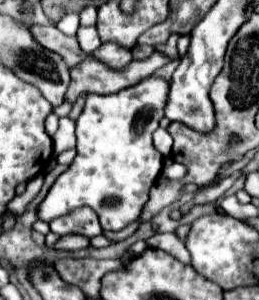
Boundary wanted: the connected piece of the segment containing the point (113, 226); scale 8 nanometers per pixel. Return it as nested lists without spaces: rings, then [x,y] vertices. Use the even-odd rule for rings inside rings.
[[[149,76],[137,86],[111,96],[89,94],[77,118],[77,156],[39,204],[37,218],[51,222],[77,208],[89,206],[97,212],[103,230],[123,230],[137,220],[149,200],[151,184],[155,184],[163,168],[163,156],[153,146],[153,132],[163,118],[167,90],[167,80]],[[109,196],[117,196],[119,204],[105,206],[103,200]]]

